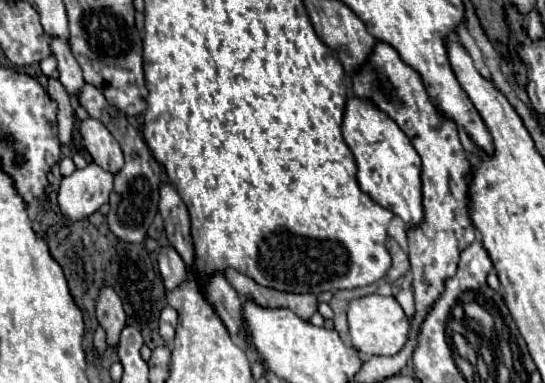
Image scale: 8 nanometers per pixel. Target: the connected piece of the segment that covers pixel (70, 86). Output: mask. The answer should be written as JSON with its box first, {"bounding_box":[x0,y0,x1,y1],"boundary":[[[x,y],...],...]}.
{"bounding_box":[50,39,84,97],"boundary":[[[52,39],[50,43],[52,53],[56,55],[58,61],[58,73],[60,73],[60,83],[64,85],[66,93],[72,97],[78,97],[82,87],[84,87],[84,77],[80,71],[80,65],[76,63],[74,55],[70,53],[70,47],[62,39]]]}

